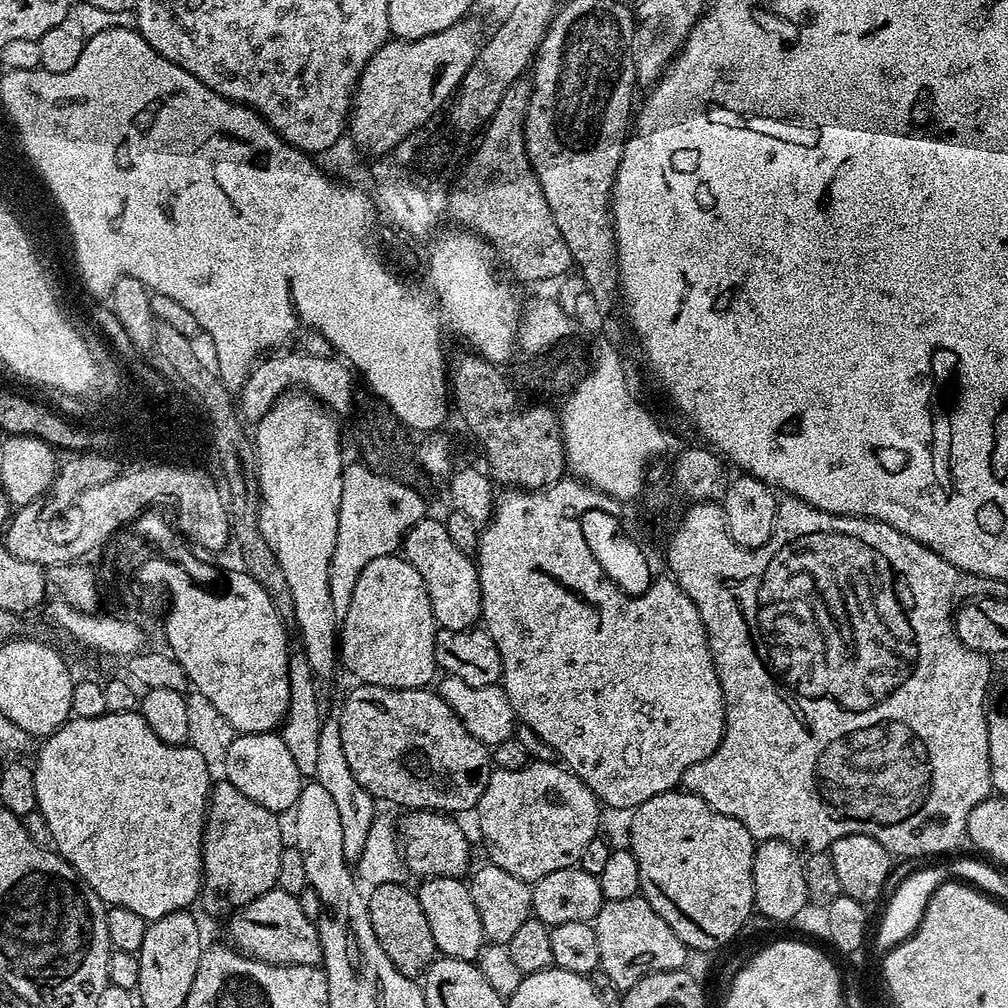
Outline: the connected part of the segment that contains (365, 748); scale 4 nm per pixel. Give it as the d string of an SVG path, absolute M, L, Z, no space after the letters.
M357 683L344 700L338 723L342 734L342 751L354 778L377 801L401 804L404 810L431 810L445 814L471 813L479 804L494 771L492 752L450 710L439 691L427 688L387 688Z

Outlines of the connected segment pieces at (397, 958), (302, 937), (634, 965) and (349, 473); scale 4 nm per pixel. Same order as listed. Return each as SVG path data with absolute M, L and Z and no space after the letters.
M407 883L378 884L367 893L366 899L370 910L370 926L374 926L374 938L378 938L378 946L386 950L386 958L394 962L396 969L404 976L413 978L423 977L429 964L437 959L438 953L434 934L430 934L430 922L426 922L426 913L422 910L422 902L415 891L407 888Z
M271 888L266 894L254 898L245 908L239 909L227 917L228 936L233 945L245 956L253 960L261 960L267 964L311 964L319 965L323 961L322 942L320 941L320 931L316 928L316 921L306 918L302 914L299 896L286 894L286 890L281 888Z
M637 894L621 900L605 900L602 910L598 910L594 921L598 934L599 971L604 972L603 979L614 988L627 990L633 988L642 978L666 970L681 970L690 956L690 950L658 918L654 906Z
M345 463L342 474L342 494L338 510L338 538L332 555L330 598L337 613L344 613L354 594L358 574L366 570L374 558L393 555L401 547L404 535L425 519L424 500L403 479L393 478L383 471L368 467L367 463Z

